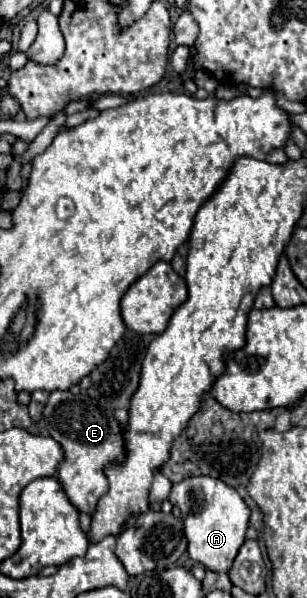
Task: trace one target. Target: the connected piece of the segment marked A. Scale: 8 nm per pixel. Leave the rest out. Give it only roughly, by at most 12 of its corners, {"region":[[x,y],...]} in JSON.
{"region":[[188,477],[168,497],[188,555],[216,573],[244,543],[250,509],[220,479]]}

